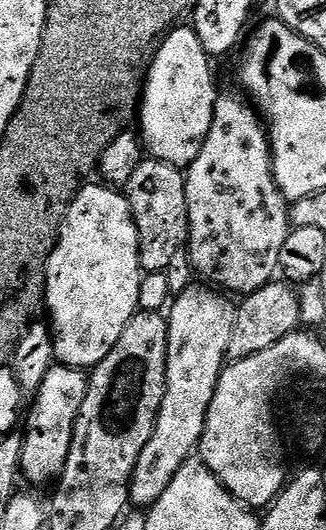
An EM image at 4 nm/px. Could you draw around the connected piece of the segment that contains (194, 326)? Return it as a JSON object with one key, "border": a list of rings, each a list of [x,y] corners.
{"border":[[[192,284],[169,305],[166,316],[165,394],[153,434],[140,452],[130,479],[129,501],[135,507],[149,508],[159,500],[176,470],[191,457],[203,434],[207,408],[223,370],[231,326],[237,312],[235,303],[228,299],[211,287]]]}

